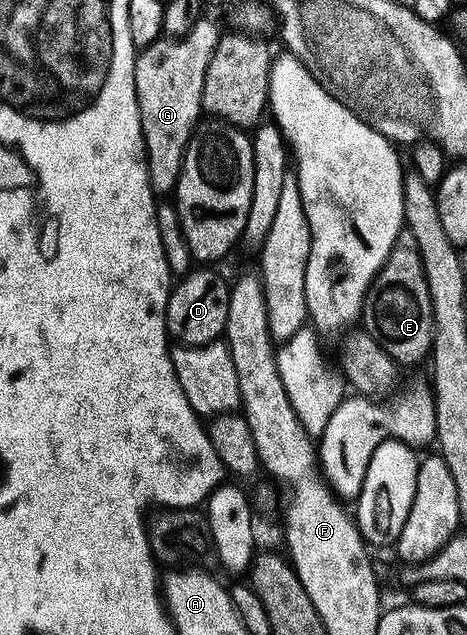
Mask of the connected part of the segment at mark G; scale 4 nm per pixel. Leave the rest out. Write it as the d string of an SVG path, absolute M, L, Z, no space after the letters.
M203 16L186 38L159 40L145 47L138 55L136 88L142 135L146 141L146 161L150 168L150 185L155 195L173 195L178 189L190 137L204 114L202 97L208 68L223 36L224 30L209 16Z

